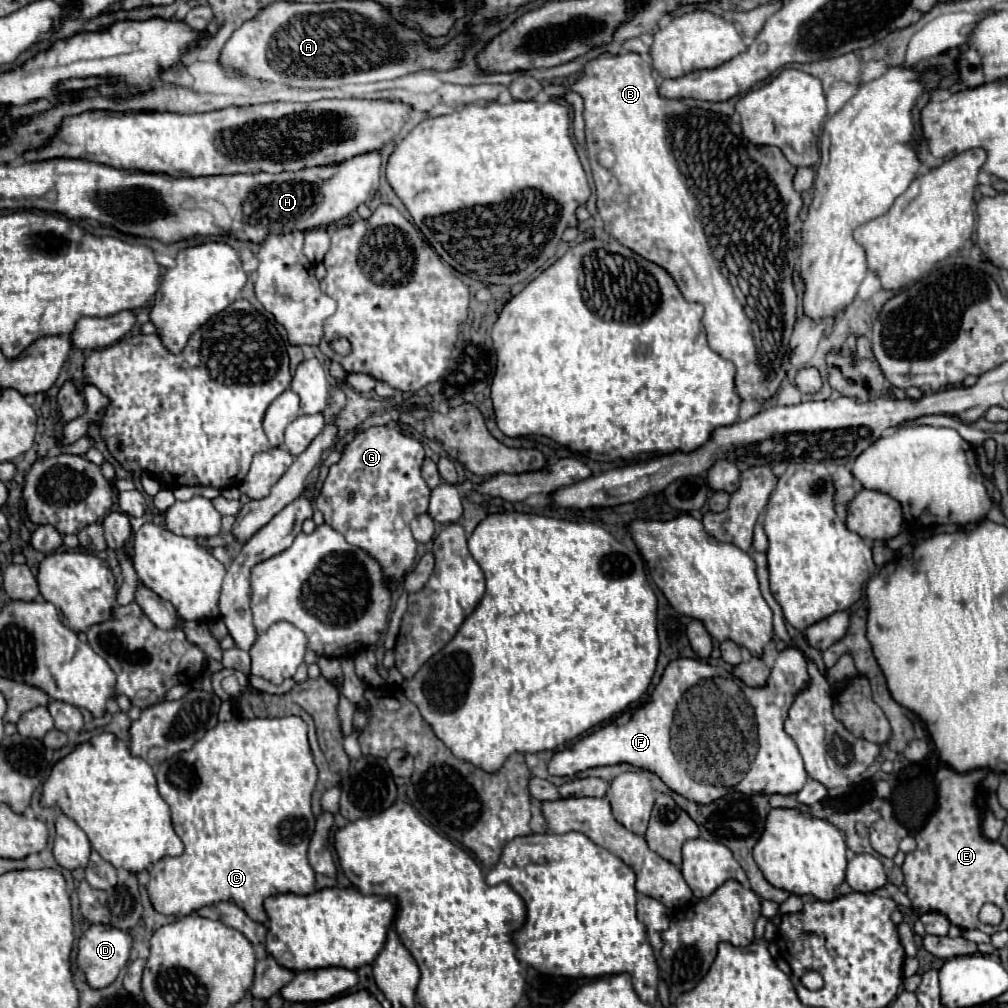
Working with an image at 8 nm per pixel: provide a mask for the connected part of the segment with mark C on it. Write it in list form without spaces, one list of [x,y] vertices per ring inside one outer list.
[[[283,716],[283,718],[253,718],[253,720],[231,720],[231,722],[219,722],[213,730],[209,730],[199,742],[195,742],[195,746],[187,752],[175,754],[173,758],[167,758],[165,762],[159,764],[157,768],[157,786],[159,786],[159,794],[161,798],[169,804],[171,808],[171,820],[173,820],[173,828],[179,834],[181,842],[185,844],[185,852],[177,858],[161,858],[159,862],[155,862],[151,866],[151,880],[147,884],[147,892],[151,898],[153,908],[159,914],[167,914],[167,916],[177,916],[177,914],[191,914],[195,910],[199,910],[201,906],[211,906],[215,902],[221,900],[231,900],[237,906],[241,906],[247,916],[255,922],[265,924],[267,916],[263,910],[263,900],[271,894],[311,894],[315,890],[315,872],[309,866],[307,860],[307,846],[315,828],[315,816],[311,812],[311,792],[315,788],[317,782],[317,768],[313,764],[313,755],[309,742],[307,742],[307,724],[299,718],[299,716]]]

